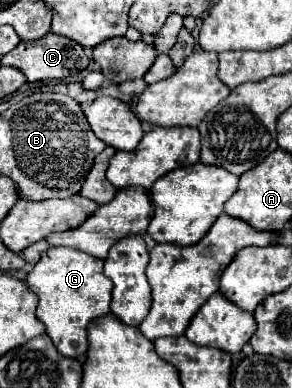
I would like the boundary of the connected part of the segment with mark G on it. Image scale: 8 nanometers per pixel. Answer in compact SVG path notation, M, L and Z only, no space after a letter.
M49 247L27 275L27 285L39 297L35 315L45 325L57 351L83 361L87 353L87 325L91 319L107 315L111 303L113 283L103 273L103 261L77 249Z

